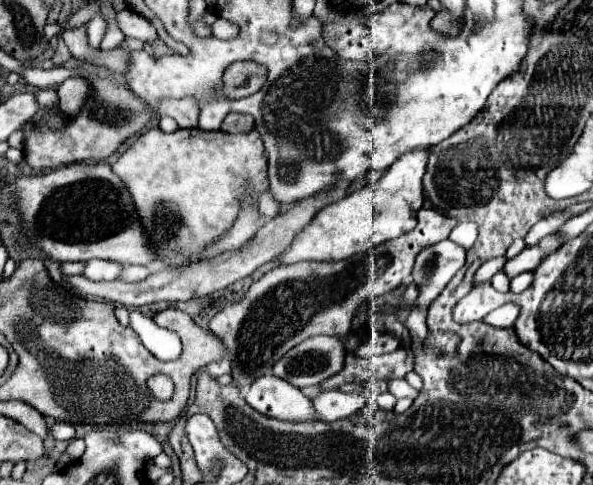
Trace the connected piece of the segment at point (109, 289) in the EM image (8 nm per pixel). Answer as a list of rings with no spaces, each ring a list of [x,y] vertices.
[[[336,189],[328,191],[328,193],[320,193],[314,197],[308,197],[300,203],[296,203],[294,207],[286,209],[284,213],[280,213],[278,217],[274,217],[272,221],[268,221],[246,245],[242,245],[236,251],[226,251],[220,253],[214,259],[206,259],[206,261],[196,261],[184,267],[166,267],[160,273],[150,275],[148,279],[140,281],[140,283],[124,283],[124,281],[110,281],[110,283],[96,283],[90,281],[82,275],[70,275],[66,277],[66,281],[84,297],[100,297],[106,299],[110,303],[118,303],[124,307],[142,307],[142,305],[150,305],[156,301],[166,301],[166,303],[178,303],[178,301],[190,301],[196,297],[206,297],[214,291],[226,289],[228,285],[232,285],[238,279],[244,279],[248,275],[252,275],[260,265],[272,261],[274,257],[278,257],[294,239],[294,235],[324,207],[332,201],[332,193]]]

